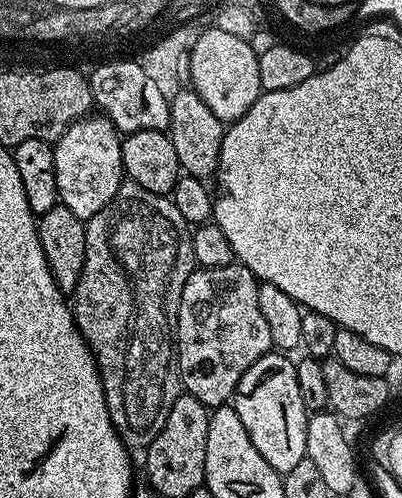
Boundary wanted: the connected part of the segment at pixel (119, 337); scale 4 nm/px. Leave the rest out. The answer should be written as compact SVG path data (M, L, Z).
M125 180L122 181L121 187L115 192L112 200L99 212L95 212L95 216L91 216L85 222L85 230L86 258L75 291L77 303L74 301L71 309L74 318L77 320L77 329L84 334L86 342L92 349L93 359L97 361L97 370L101 373L101 383L107 400L107 408L114 426L117 427L117 433L125 441L126 446L134 451L141 452L149 447L155 440L155 436L159 436L163 424L167 424L171 404L175 404L175 400L181 397L183 393L181 373L177 371L177 309L179 308L179 300L183 296L183 284L187 284L187 280L195 269L191 226L190 223L186 222L185 217L179 213L179 208L175 208L172 197L147 192L139 184Z

